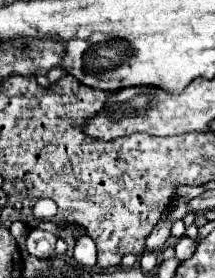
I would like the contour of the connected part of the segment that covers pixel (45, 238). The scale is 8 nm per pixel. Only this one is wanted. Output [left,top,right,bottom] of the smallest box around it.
[27,230,57,258]

